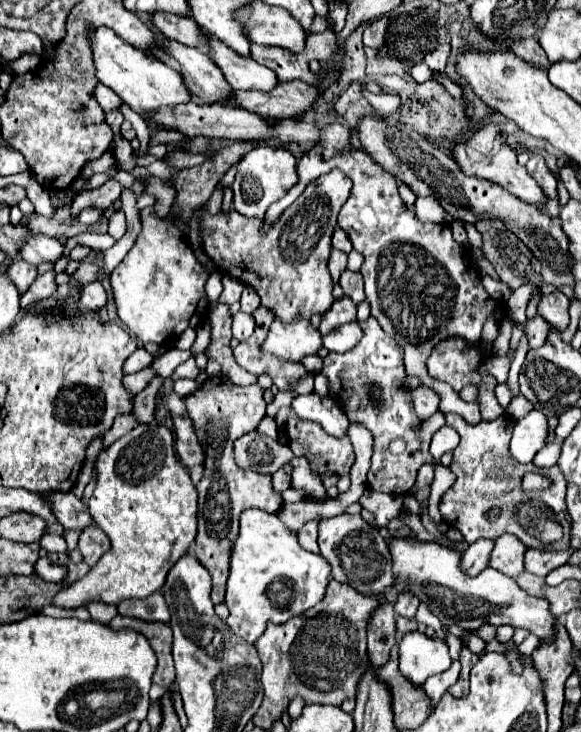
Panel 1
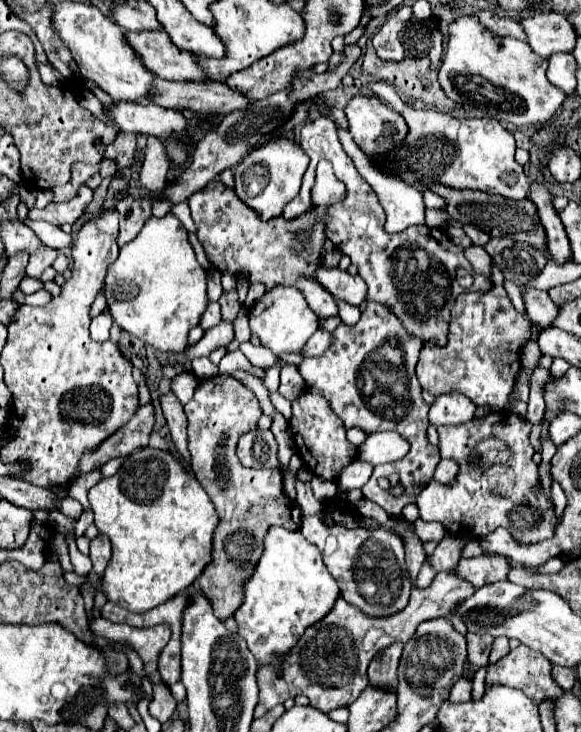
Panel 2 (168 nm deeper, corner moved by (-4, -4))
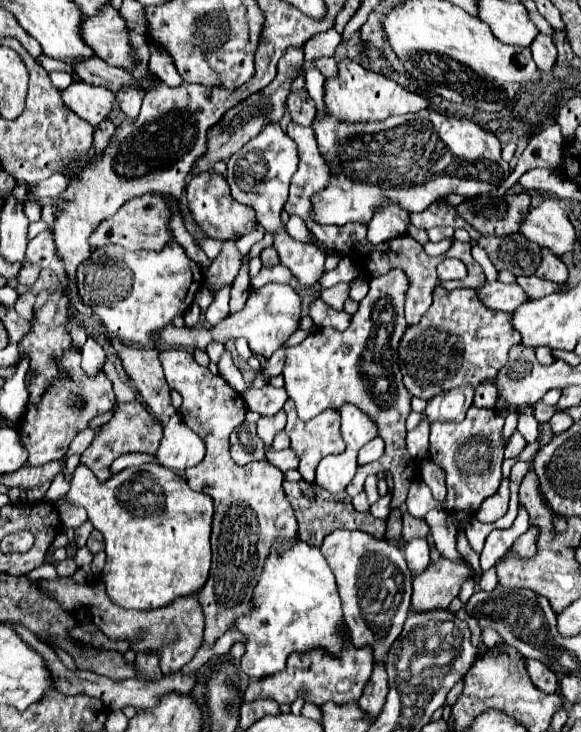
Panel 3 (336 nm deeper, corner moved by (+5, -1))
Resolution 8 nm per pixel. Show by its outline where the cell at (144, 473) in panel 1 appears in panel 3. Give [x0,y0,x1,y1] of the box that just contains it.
[66,463,212,611]

